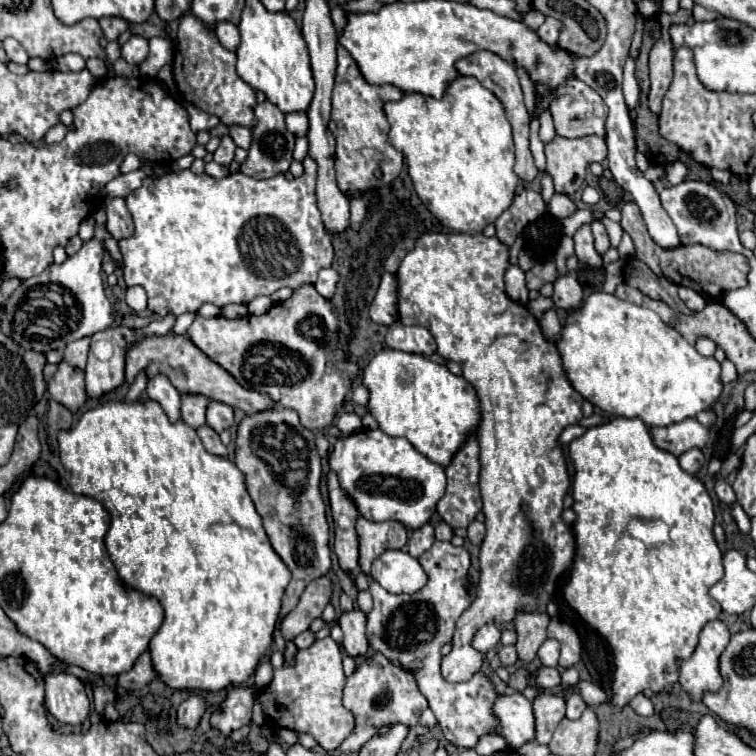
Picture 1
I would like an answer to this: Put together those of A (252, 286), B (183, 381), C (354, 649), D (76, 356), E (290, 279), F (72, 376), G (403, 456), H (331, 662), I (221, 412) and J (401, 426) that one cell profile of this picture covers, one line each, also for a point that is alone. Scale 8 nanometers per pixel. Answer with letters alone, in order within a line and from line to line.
A E
B
C
D
F
G
H
I
J

